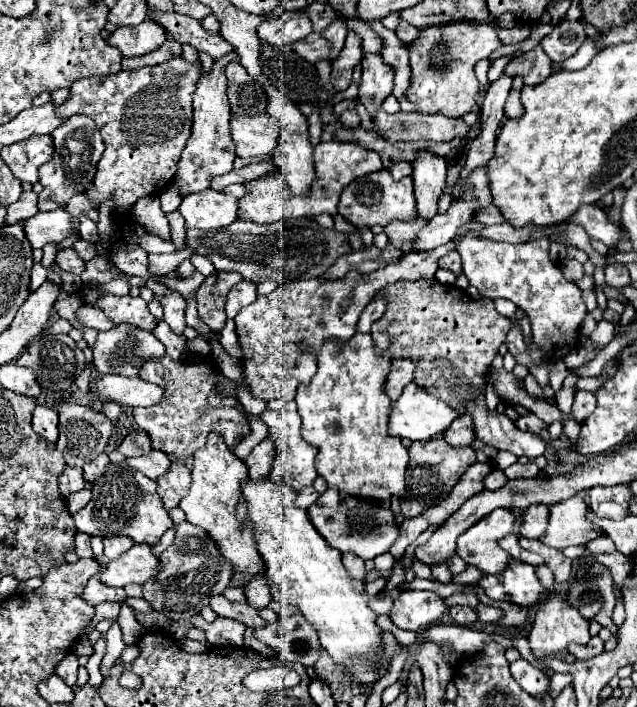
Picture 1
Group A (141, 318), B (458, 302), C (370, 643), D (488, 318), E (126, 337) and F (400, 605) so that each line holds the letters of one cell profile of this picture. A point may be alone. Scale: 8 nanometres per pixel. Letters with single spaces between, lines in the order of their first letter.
A
B D
C
E
F

